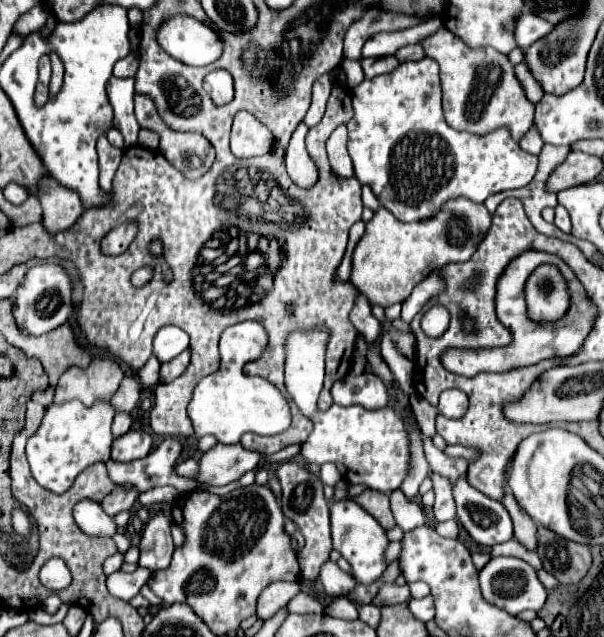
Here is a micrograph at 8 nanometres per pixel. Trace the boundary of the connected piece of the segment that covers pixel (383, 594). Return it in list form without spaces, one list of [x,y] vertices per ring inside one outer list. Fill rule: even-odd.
[[[394,582],[390,584],[384,584],[378,594],[372,598],[372,604],[382,608],[382,606],[394,606],[394,604],[402,604],[410,598],[410,590],[408,586],[398,586]]]

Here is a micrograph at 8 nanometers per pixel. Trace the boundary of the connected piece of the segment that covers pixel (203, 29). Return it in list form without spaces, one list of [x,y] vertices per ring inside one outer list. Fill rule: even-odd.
[[[176,16],[158,30],[158,44],[176,60],[190,66],[206,66],[220,58],[222,40],[216,30],[188,16]]]

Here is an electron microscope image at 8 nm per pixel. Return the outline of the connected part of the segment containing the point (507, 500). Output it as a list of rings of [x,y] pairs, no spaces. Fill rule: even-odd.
[[[506,490],[506,496],[502,498],[502,504],[506,506],[506,510],[512,516],[512,522],[514,522],[514,538],[526,550],[536,552],[536,548],[538,548],[538,528],[536,528],[534,520],[528,514],[524,514],[524,510],[516,504],[516,500],[514,500],[514,496],[512,496],[510,490]]]

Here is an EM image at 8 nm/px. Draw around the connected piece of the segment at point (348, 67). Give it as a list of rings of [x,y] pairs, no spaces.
[[[344,58],[340,68],[344,70],[346,74],[346,84],[350,88],[358,86],[362,80],[364,80],[364,72],[362,72],[362,66],[360,66],[360,60],[350,60],[350,58]]]

